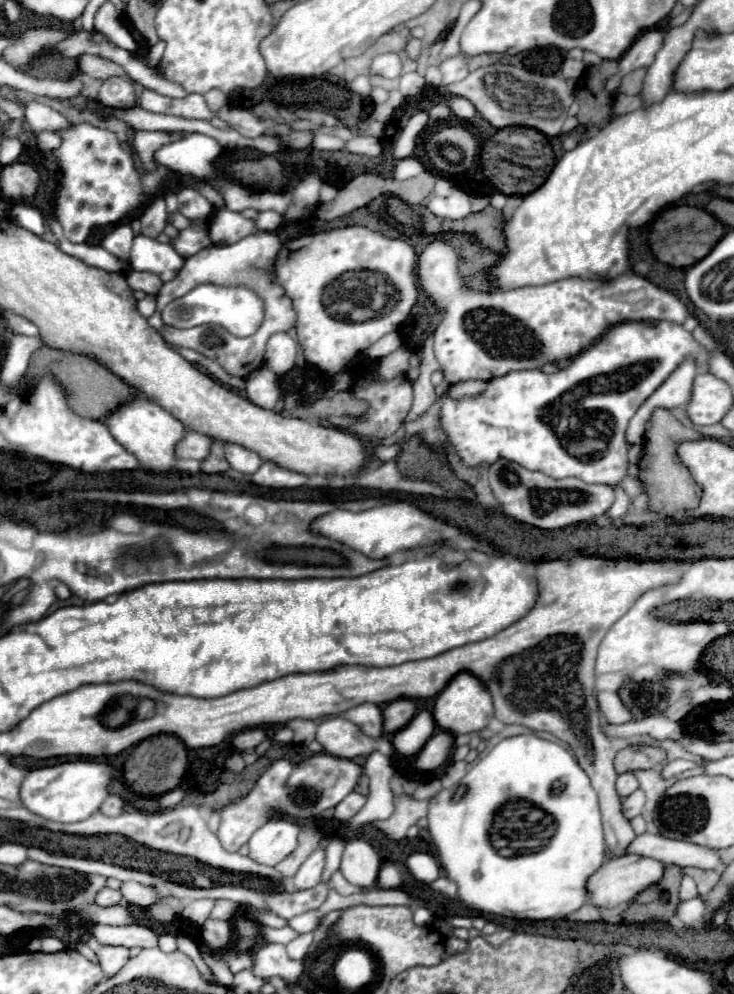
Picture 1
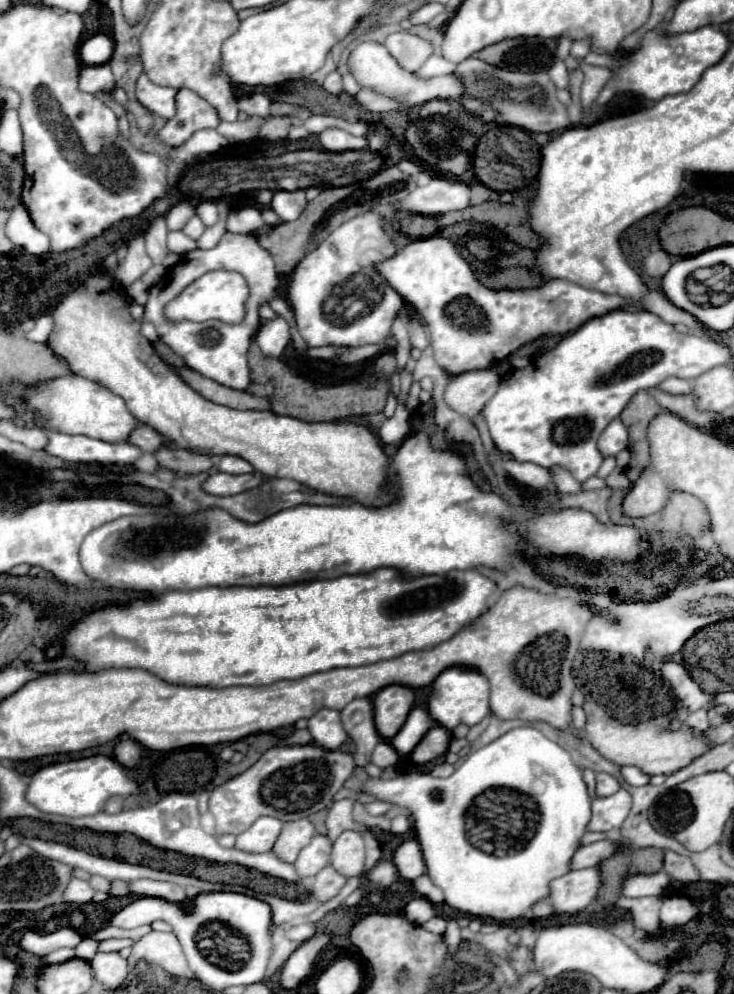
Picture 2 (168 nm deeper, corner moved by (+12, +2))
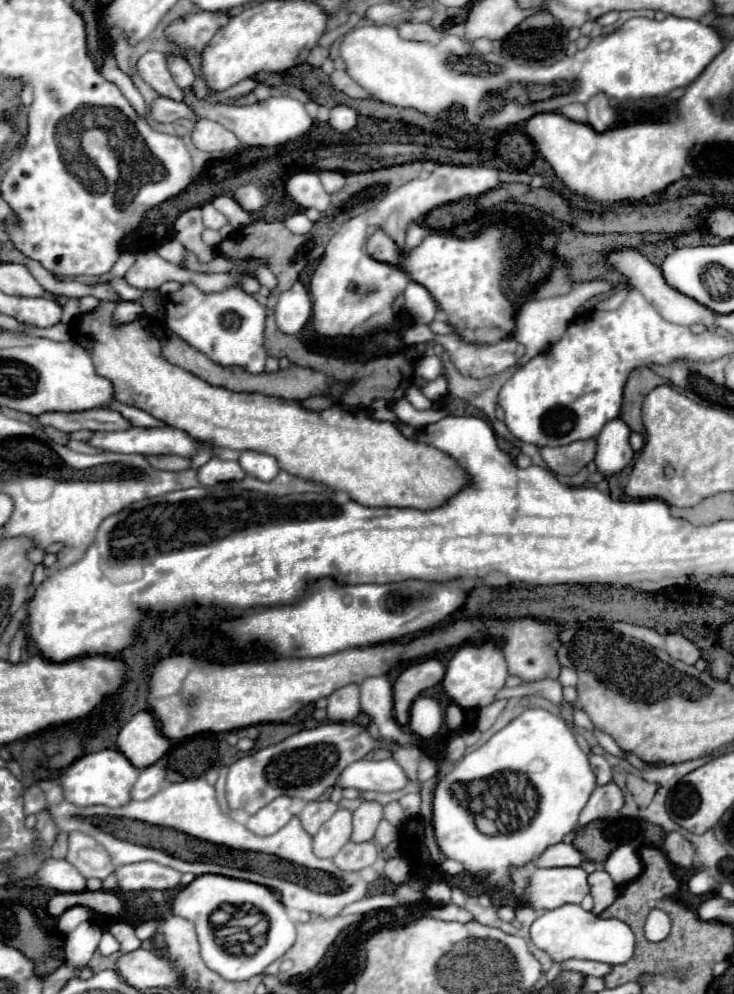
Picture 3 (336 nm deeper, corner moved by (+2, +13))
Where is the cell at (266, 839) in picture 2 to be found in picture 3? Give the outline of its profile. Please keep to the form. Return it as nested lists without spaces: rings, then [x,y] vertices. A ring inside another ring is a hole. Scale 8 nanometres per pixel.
[[[282,795],[280,799],[274,799],[272,803],[264,805],[256,815],[252,815],[248,819],[248,823],[246,823],[248,829],[256,835],[276,833],[290,821],[290,817],[292,817],[290,805],[292,805],[292,799],[288,799],[286,795]]]

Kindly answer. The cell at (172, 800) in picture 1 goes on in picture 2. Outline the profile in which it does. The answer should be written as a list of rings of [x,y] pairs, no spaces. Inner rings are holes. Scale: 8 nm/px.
[[[90,756],[82,760],[50,764],[34,772],[30,776],[26,800],[46,814],[78,818],[78,816],[90,816],[100,812],[104,802],[110,796],[130,796],[130,794],[136,794],[138,790],[140,786],[128,778],[122,764],[118,764],[114,758]]]

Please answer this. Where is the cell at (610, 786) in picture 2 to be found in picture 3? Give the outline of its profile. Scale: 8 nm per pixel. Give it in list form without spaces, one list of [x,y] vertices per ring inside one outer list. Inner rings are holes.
[[[590,753],[588,761],[590,761],[590,767],[592,767],[594,775],[596,775],[598,785],[606,785],[606,783],[612,781],[612,769],[610,769],[610,765],[608,765],[608,761],[604,757]]]

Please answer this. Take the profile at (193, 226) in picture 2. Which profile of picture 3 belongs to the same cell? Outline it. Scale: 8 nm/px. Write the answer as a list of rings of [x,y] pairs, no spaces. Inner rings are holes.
[[[210,203],[202,207],[202,213],[204,213],[204,225],[210,229],[222,229],[228,223],[228,219],[220,211],[216,211]]]

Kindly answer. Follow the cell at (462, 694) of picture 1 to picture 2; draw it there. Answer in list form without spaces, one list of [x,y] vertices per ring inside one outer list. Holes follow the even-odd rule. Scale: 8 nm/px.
[[[460,666],[446,668],[432,684],[432,696],[428,700],[430,718],[440,726],[444,726],[446,730],[452,730],[458,724],[474,726],[490,712],[488,694],[490,694],[490,684],[486,676],[482,676],[480,672],[470,668],[460,668]]]

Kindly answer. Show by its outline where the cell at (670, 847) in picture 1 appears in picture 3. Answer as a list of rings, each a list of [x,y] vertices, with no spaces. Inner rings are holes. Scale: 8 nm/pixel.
[[[556,843],[552,847],[548,847],[536,861],[536,867],[574,867],[580,865],[584,861],[582,853],[566,843]]]

